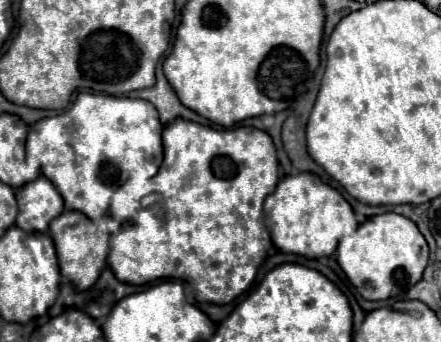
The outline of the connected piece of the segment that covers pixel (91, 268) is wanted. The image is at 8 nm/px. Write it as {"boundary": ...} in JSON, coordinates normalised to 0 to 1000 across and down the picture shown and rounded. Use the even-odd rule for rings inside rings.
{"boundary":[[[145,614],[136,632],[127,632],[113,649],[109,684],[122,702],[127,719],[127,743],[132,743],[132,772],[141,801],[177,842],[177,848],[195,848],[204,842],[231,784],[240,778],[240,743],[245,743],[245,684],[231,673],[231,661],[222,649],[209,649],[204,637],[195,637],[186,620],[159,620]]]}

